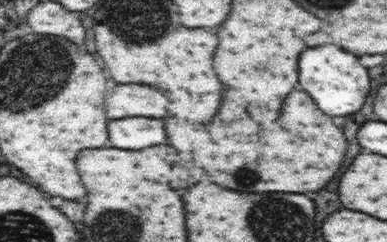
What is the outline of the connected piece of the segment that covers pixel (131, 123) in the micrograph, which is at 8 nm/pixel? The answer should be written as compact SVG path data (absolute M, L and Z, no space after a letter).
M119 119L109 121L109 145L117 149L139 151L143 147L153 147L165 143L165 129L161 119Z

